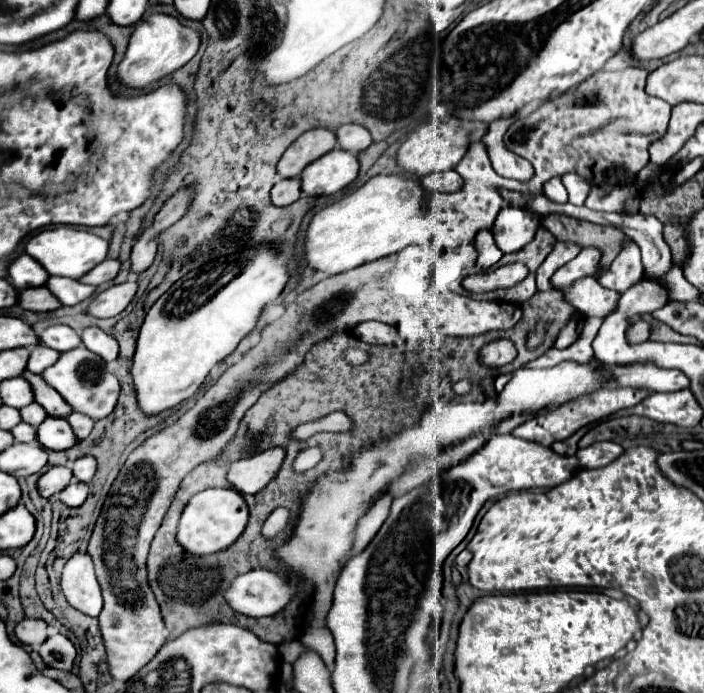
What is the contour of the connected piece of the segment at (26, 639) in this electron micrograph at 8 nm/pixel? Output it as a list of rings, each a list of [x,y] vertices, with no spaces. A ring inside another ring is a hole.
[[[24,619],[16,625],[16,637],[24,645],[38,647],[48,637],[48,625],[42,619]]]

